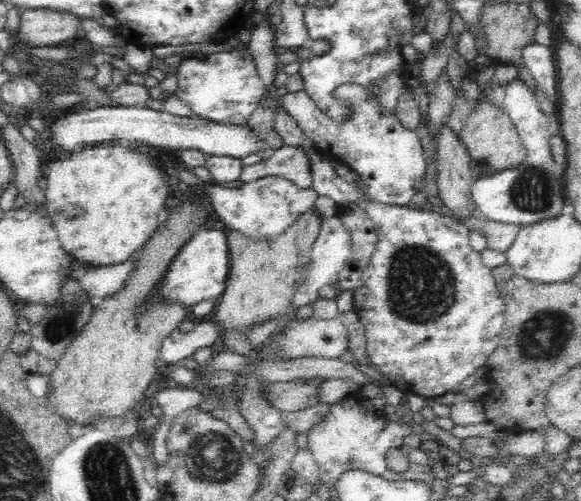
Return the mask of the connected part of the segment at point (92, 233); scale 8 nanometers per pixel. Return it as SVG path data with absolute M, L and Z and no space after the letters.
M112 141L62 154L48 164L44 175L47 179L47 213L51 225L57 230L60 245L73 258L93 266L121 264L140 250L154 235L158 226L158 212L163 209L165 199L169 196L164 169L157 162L156 154L123 148Z

